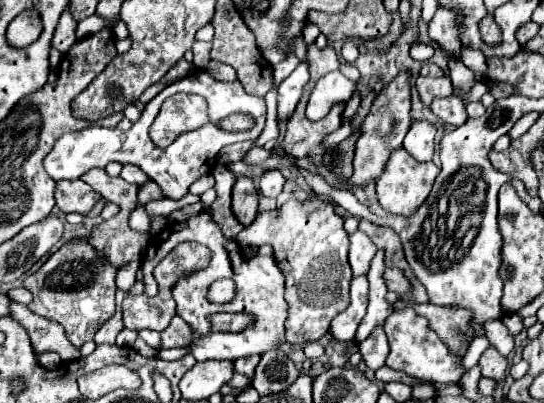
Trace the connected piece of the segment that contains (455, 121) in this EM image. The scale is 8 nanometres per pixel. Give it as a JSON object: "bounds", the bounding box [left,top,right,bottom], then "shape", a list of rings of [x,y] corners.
{"bounds":[429,95,467,125],"shape":[[[449,95],[449,97],[435,97],[429,105],[429,109],[445,123],[449,125],[463,125],[463,121],[467,119],[465,107],[461,103],[461,99],[457,95]]]}

